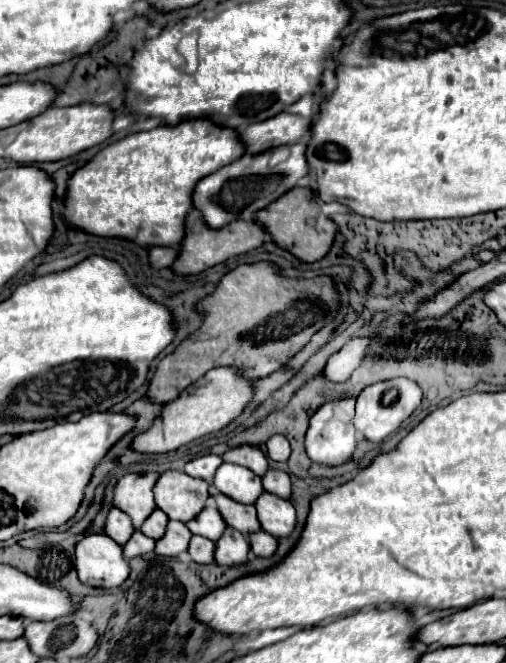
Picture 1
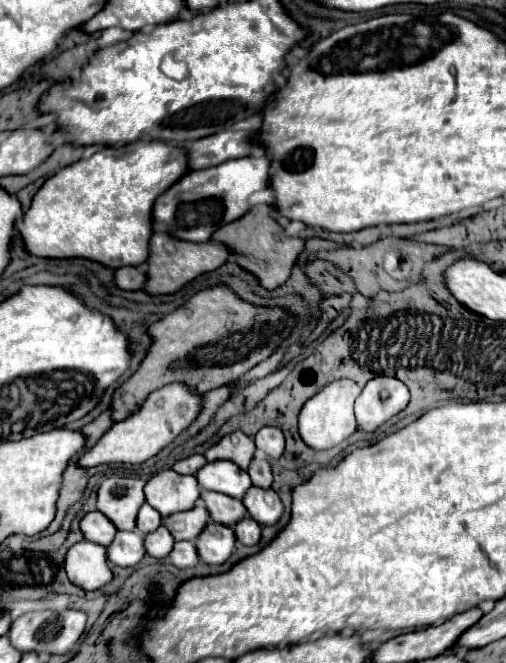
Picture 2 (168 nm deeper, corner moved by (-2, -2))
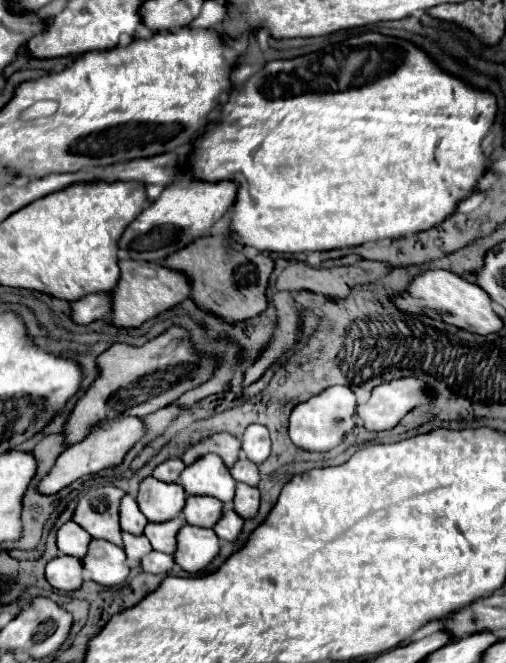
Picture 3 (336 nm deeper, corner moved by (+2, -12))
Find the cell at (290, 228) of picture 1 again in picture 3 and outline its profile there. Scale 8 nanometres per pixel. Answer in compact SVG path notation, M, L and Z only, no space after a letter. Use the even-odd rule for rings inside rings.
M228 234L200 238L190 246L170 254L164 264L168 268L186 272L186 276L190 276L190 286L192 286L190 298L200 310L214 314L228 324L238 324L266 310L268 306L266 284L268 284L268 276L274 270L274 262L262 254L256 254L254 258L248 260L246 256L240 256L234 248L226 248L222 244L224 240L228 240Z

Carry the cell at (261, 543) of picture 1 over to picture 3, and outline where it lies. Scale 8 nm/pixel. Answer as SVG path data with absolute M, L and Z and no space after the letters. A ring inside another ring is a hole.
M226 508L226 512L222 512L222 520L218 520L218 524L214 526L214 532L220 540L232 542L238 538L242 524L244 524L244 520L232 508Z

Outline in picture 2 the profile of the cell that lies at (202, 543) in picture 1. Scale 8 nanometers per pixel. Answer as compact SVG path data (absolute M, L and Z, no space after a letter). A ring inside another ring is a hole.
M176 542L174 550L168 556L178 568L192 568L198 564L198 550L196 550L196 542Z

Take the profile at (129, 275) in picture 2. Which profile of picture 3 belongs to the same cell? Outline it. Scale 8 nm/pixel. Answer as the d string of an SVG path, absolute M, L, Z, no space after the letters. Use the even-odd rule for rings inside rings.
M100 292L100 294L88 294L74 304L70 304L70 316L78 326L86 326L94 320L106 318L112 310L110 304L110 294Z

